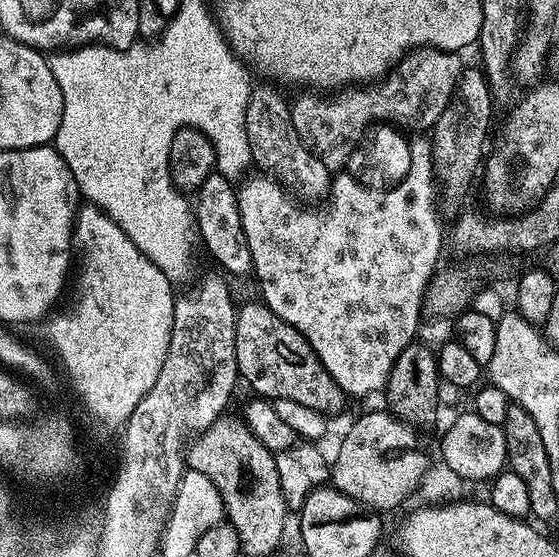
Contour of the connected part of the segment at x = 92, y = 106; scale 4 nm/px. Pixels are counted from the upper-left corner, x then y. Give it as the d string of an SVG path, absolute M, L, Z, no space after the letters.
M158 42L151 48L141 47L122 50L86 44L54 51L48 57L51 74L55 74L55 82L59 82L63 94L63 122L59 122L55 147L67 162L82 197L110 216L170 282L178 282L188 278L193 264L195 216L190 201L189 204L185 201L188 199L169 177L171 138L181 128L198 128L215 146L216 171L228 180L240 181L254 167L251 142L247 142L250 69L233 53L229 56L229 72L181 72L177 56L169 56Z

